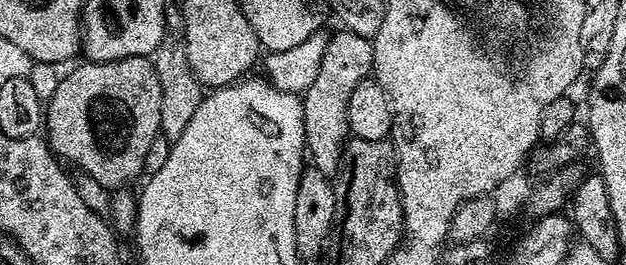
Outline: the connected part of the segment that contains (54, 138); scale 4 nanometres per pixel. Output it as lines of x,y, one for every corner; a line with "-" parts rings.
135,56
134,58
122,58
114,62
83,62
72,73
61,75
57,89
52,97
46,102
46,139
52,147
52,151
56,153
61,161
73,164
74,169
81,173
89,175
95,181
100,182
107,190
120,190
135,178
136,175
141,175
144,172
144,159
147,152
150,150
150,145
153,144
154,138
161,135
159,118
161,117
161,97
162,89
158,82
158,74
155,73
153,61
147,56

